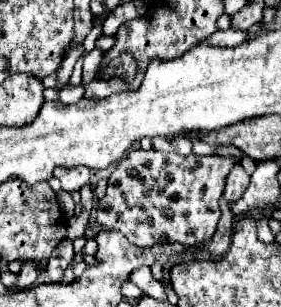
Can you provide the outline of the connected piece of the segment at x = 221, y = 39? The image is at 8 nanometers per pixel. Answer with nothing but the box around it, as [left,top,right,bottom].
[203,29,247,47]

